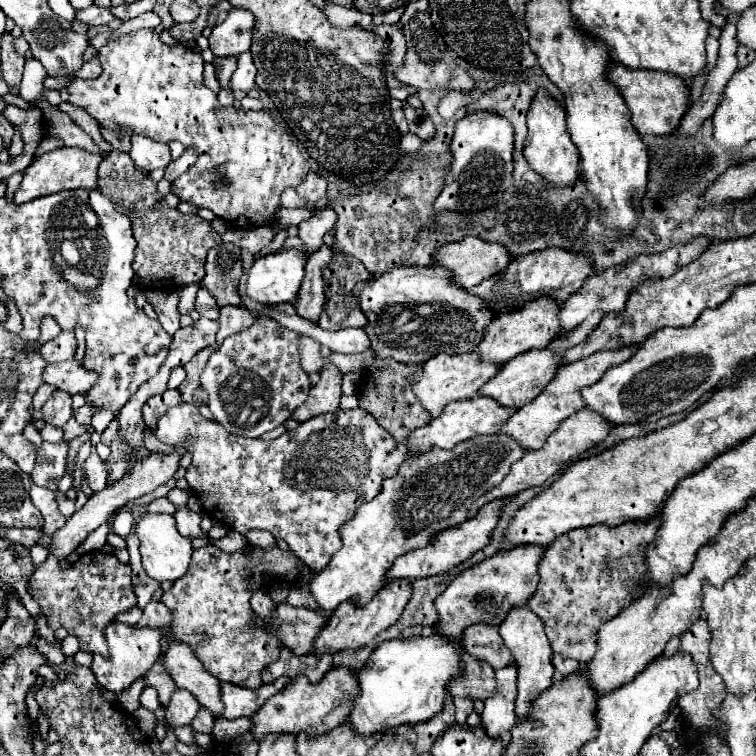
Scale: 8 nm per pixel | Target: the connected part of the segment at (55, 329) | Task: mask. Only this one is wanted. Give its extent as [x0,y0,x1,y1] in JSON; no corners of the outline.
[25,316,62,352]

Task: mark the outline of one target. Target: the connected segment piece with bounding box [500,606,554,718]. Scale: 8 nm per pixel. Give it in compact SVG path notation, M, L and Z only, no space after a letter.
M514 606L500 626L500 636L504 644L512 650L516 656L516 668L518 668L518 698L516 698L516 716L524 718L528 716L528 704L536 700L544 690L552 686L554 680L554 666L552 666L552 648L544 632L544 622L528 610L528 606Z

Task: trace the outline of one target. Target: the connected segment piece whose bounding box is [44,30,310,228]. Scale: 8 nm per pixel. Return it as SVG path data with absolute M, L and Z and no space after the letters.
M138 30L134 34L110 40L98 50L98 56L102 62L102 74L98 78L74 78L64 90L44 90L44 98L48 98L54 106L60 102L72 102L94 116L102 128L110 128L114 132L130 128L134 134L148 136L154 142L178 140L184 144L184 148L194 148L198 154L196 164L170 186L170 192L182 202L190 202L196 208L208 208L236 228L246 228L248 224L272 226L276 222L276 214L280 210L280 202L276 198L280 198L284 188L296 188L310 170L308 154L290 132L276 124L264 110L238 110L234 106L220 106L216 94L204 84L202 56L182 44L166 46L152 30Z

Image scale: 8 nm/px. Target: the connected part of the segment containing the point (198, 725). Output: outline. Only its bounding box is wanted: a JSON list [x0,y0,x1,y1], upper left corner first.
[192,706,216,734]

